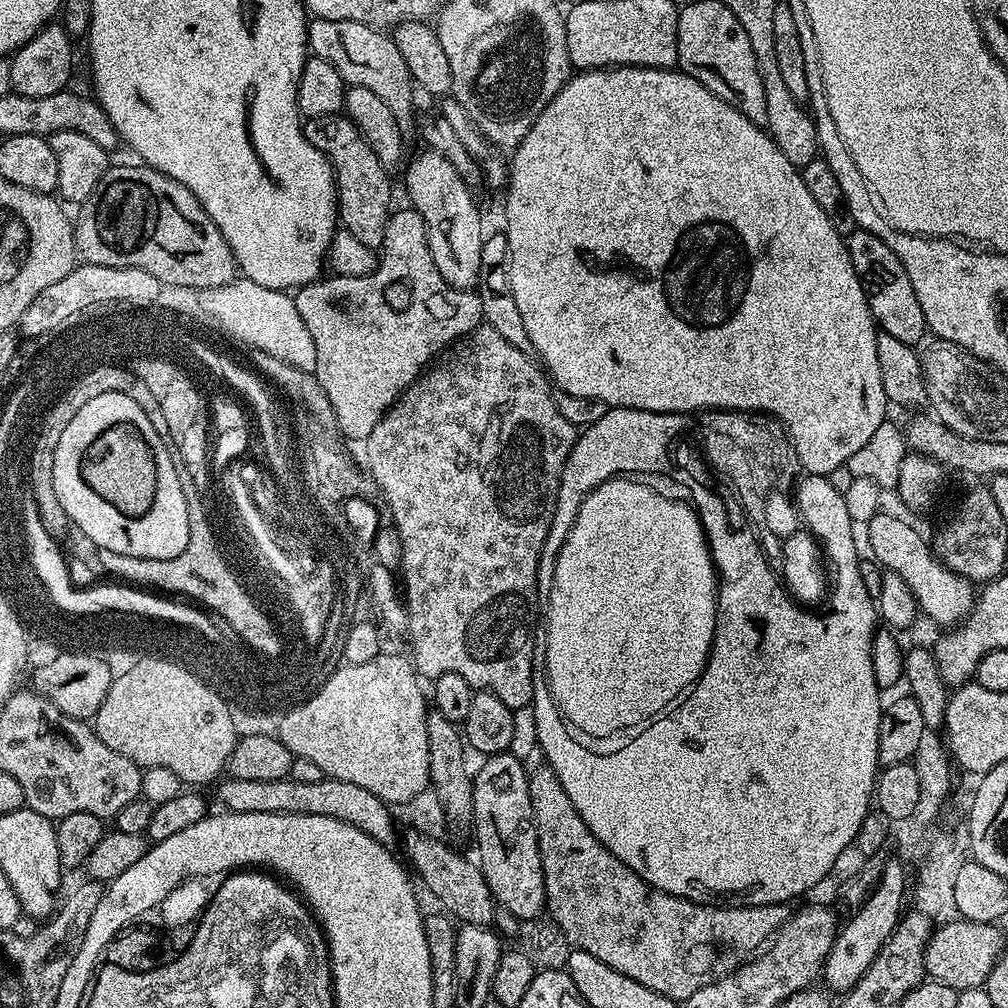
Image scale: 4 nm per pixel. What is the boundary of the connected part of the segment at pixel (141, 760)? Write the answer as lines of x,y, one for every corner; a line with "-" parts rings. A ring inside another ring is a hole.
149,657
136,659
134,666
125,667
113,679
102,706
98,706
94,727
96,736
102,738
110,750
118,750
141,769
166,766
166,770
174,770
174,774
178,774
178,778
188,786
219,781
235,746
232,743
232,724
220,700
196,683
192,673

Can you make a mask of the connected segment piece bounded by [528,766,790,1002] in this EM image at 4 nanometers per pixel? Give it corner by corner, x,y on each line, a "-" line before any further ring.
545,766
531,772
528,785
532,799
532,822
536,825
544,871
547,915
573,949
581,948
586,950
586,954
594,954
598,962
606,962
606,966
618,970
618,974
626,974
626,978
634,978
634,982
642,982
642,986
658,994
683,1002
694,994
694,990
702,990
702,986
721,980
741,964
748,963
788,921
788,904
758,906
748,902
745,908
720,908
724,906
671,896
650,887
631,866
610,854
610,850
606,850
606,846
590,834
574,802
566,798
566,790
562,790
562,782
558,782
558,774
554,774
552,768

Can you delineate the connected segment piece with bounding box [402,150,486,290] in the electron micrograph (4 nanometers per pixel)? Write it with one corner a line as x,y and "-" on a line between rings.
431,150
423,151
413,160
411,157
402,172
404,188
412,199
409,200
411,207
420,212
426,222
430,254
434,254
434,266
438,266
438,274
442,274
442,278
446,278
450,286
475,289
480,279
486,229
480,221
476,200
468,189
471,188
469,181
460,177
458,170
454,170
452,163
442,154

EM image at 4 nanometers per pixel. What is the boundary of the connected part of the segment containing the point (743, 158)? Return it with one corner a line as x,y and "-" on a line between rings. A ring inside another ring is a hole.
609,66
606,68
590,68
575,73
554,94
552,101
538,114
538,118
530,126
530,130
522,138
522,142
514,149
508,165
508,183
504,196
504,224
502,231
508,238
508,281
510,290
514,294
514,303
518,306
518,314
526,326
526,334
532,343
532,352
538,357
539,363
546,369
551,383
566,394
578,394
578,398
600,400
609,408
633,408
634,410
650,410
651,412
678,412
681,414
696,414
701,410
735,410
738,412
759,412
767,414
784,425
792,448
796,452
799,467
805,473
813,476
831,477
845,467
854,453
866,446
868,439
882,426
882,422
889,415
890,401
886,390
882,386
882,370
878,366
878,342
876,334
878,325
872,316
870,306
866,302
866,294
862,290
862,282
856,276
854,262
848,253
845,237
834,230
830,218
822,211
822,206
814,202
810,190
806,190
806,182
800,177
801,169
795,168
778,150
771,136
761,125
750,122
746,114
742,114
734,106
722,102
702,82
690,78
685,72
671,68
626,68
623,66

